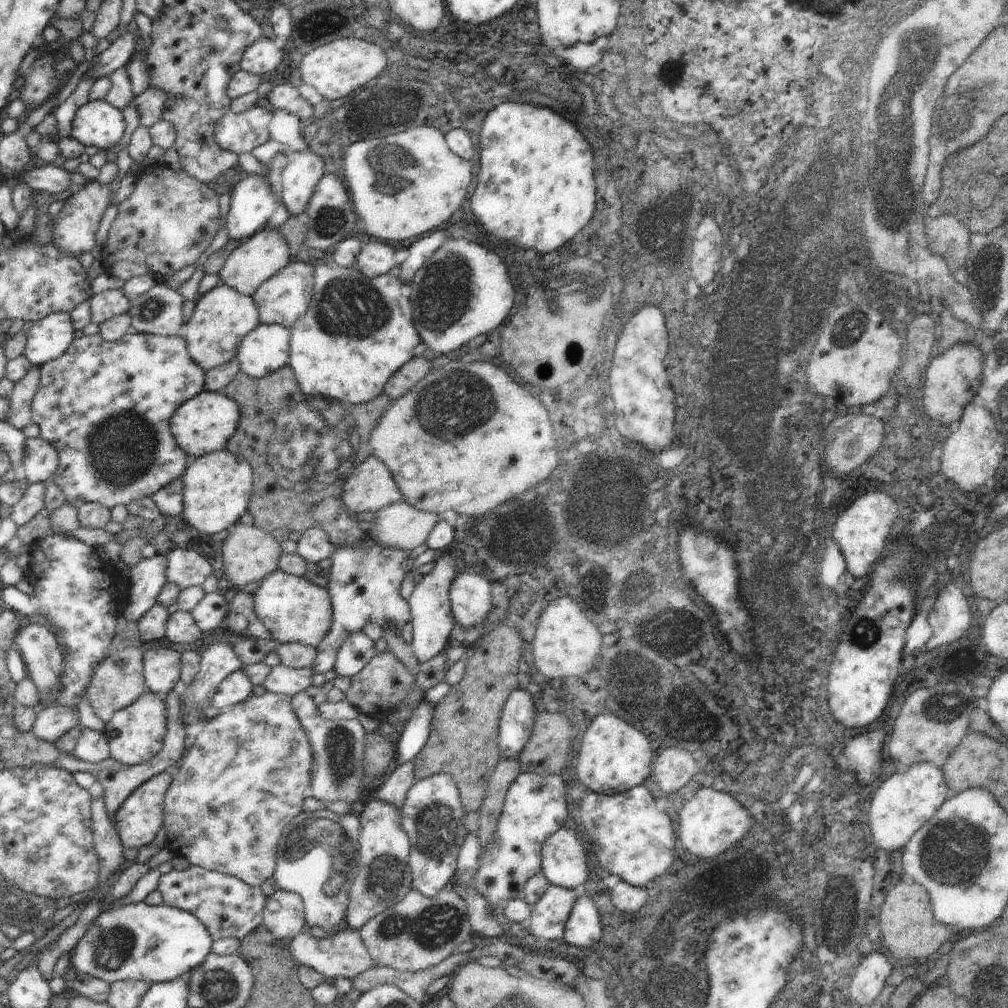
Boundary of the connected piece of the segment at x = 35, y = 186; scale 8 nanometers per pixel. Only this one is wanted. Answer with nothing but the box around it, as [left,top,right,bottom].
[22,165,70,195]

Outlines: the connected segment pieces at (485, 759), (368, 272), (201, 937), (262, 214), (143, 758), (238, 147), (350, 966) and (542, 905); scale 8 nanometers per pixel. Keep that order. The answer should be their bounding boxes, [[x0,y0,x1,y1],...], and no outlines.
[[413,625,523,813],[353,242,398,278],[68,901,213,983],[226,175,278,241],[104,690,167,765],[215,105,273,155],[290,928,378,981],[528,885,578,940]]

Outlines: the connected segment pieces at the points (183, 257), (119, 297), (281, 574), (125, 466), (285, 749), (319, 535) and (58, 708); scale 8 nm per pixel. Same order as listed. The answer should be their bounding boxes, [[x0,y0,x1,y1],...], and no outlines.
[[102,164,221,281],[91,289,130,324],[252,567,333,649],[31,332,205,509],[163,691,313,886],[295,527,335,563],[32,704,78,743]]

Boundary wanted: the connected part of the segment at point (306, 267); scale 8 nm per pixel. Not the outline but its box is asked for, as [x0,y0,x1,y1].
[252,262,315,328]

